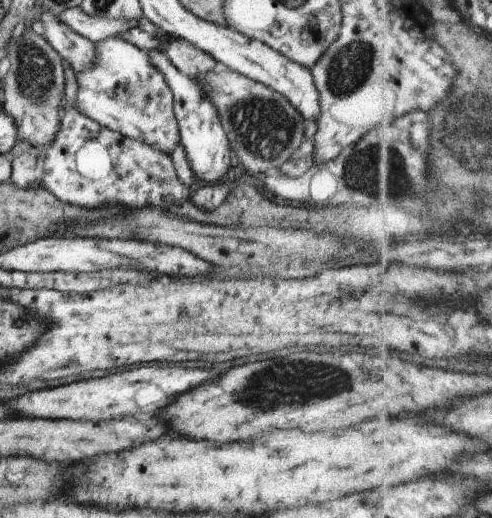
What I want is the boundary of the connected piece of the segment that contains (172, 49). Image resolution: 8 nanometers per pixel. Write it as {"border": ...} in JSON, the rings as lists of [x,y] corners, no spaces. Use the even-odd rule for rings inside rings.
{"border":[[[169,38],[163,53],[170,64],[188,78],[211,71],[218,64],[208,53],[184,39]]]}

